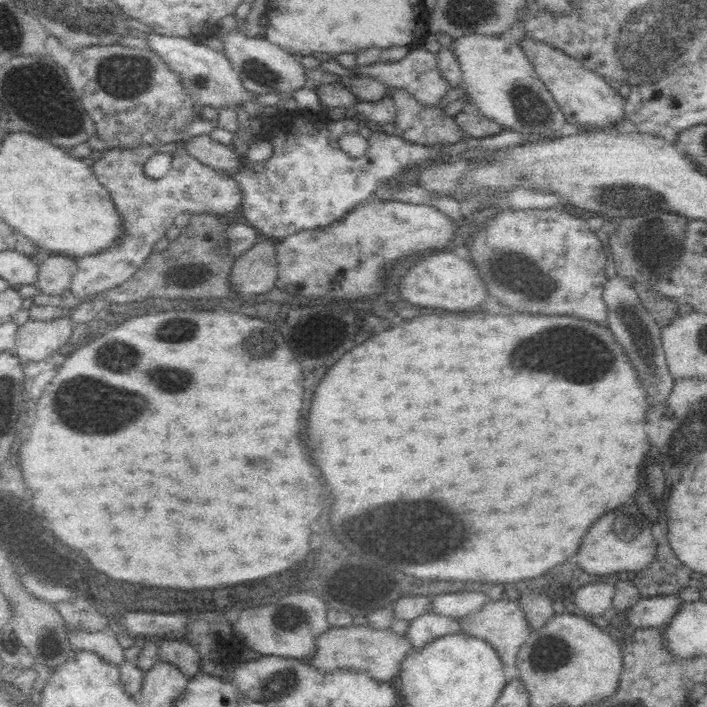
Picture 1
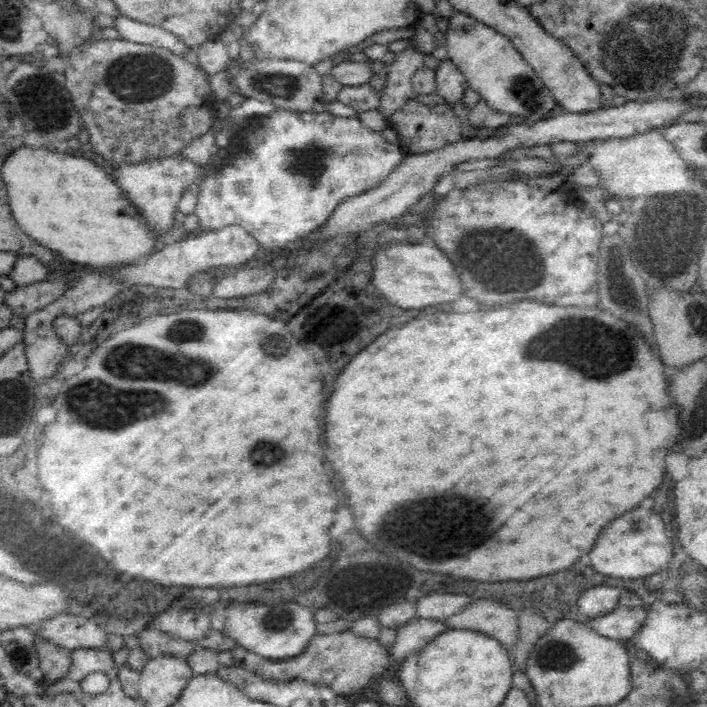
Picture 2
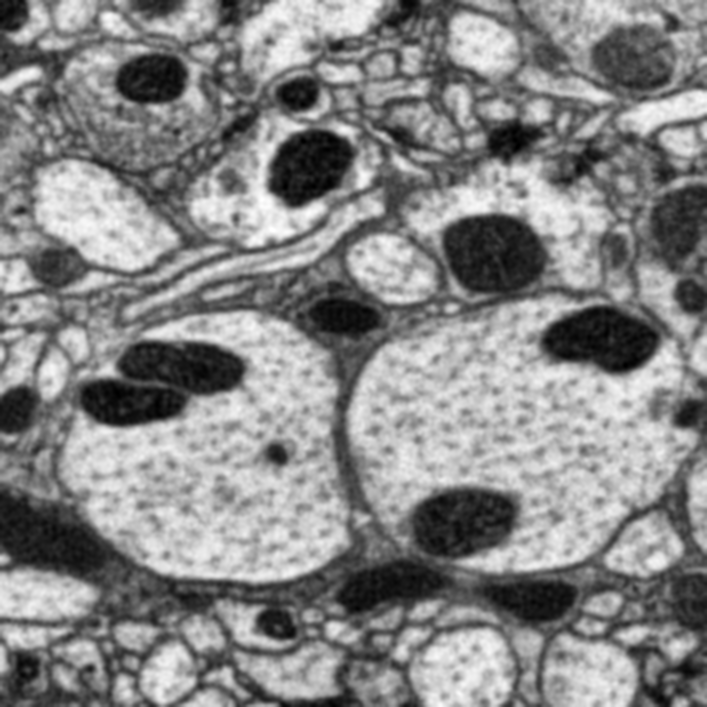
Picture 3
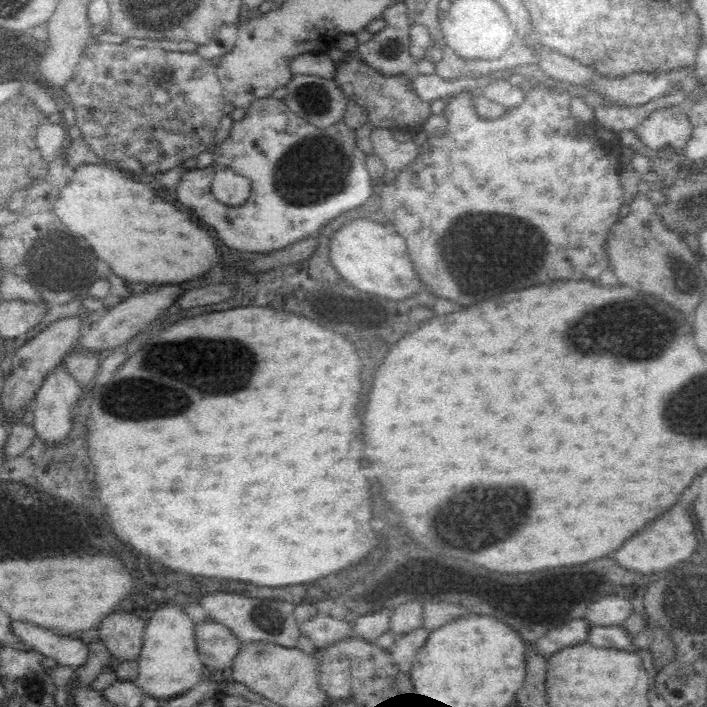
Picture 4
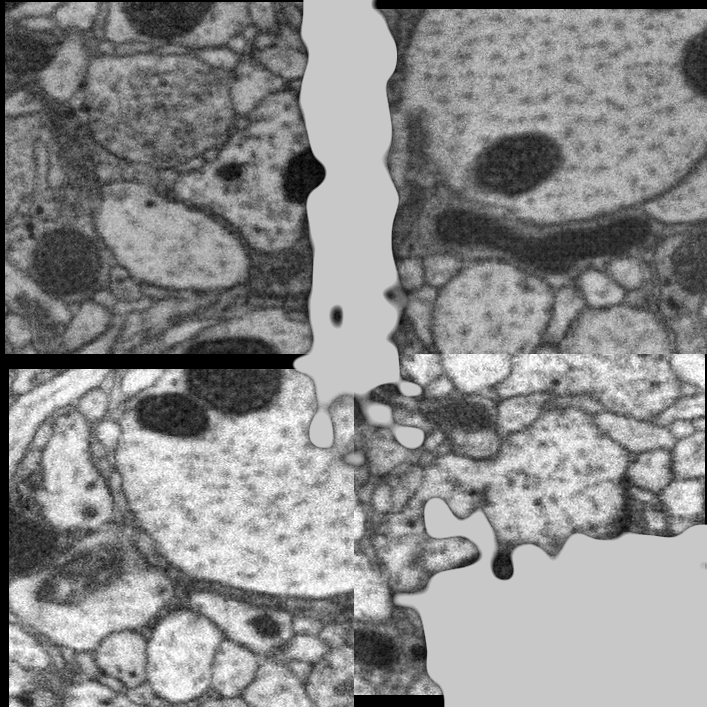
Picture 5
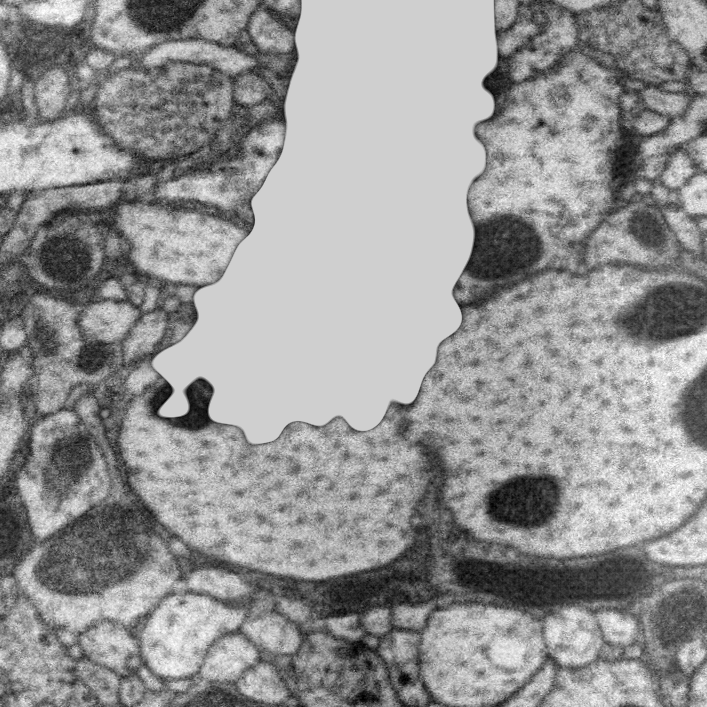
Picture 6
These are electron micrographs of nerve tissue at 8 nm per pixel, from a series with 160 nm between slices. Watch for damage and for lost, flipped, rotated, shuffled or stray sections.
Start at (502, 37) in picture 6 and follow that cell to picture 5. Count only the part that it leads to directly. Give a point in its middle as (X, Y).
(631, 376)

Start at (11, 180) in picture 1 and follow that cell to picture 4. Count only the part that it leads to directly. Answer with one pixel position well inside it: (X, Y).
(146, 240)

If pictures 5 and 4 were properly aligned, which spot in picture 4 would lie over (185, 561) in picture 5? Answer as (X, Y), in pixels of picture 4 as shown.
(177, 546)

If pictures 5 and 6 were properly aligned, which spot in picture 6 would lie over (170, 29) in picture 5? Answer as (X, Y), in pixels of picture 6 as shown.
(165, 28)

